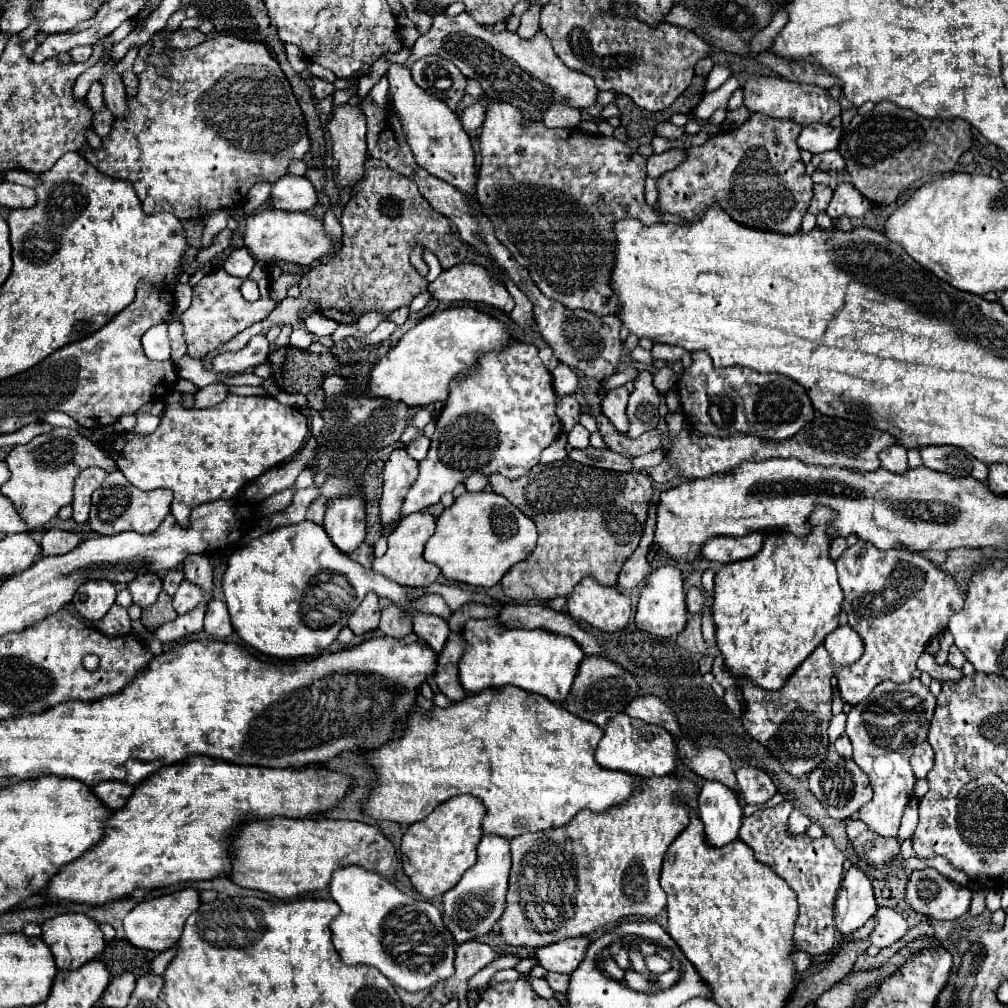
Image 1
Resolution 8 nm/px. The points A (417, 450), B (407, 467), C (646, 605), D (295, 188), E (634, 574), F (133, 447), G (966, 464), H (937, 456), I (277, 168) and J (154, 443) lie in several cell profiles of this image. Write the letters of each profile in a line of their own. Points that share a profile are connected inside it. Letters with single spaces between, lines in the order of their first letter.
A
B
C
D
E
F J
G H
I

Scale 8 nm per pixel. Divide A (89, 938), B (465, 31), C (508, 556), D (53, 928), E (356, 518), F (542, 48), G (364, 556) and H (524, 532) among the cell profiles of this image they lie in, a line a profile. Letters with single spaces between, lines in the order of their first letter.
A D
B F
C H
E
G

